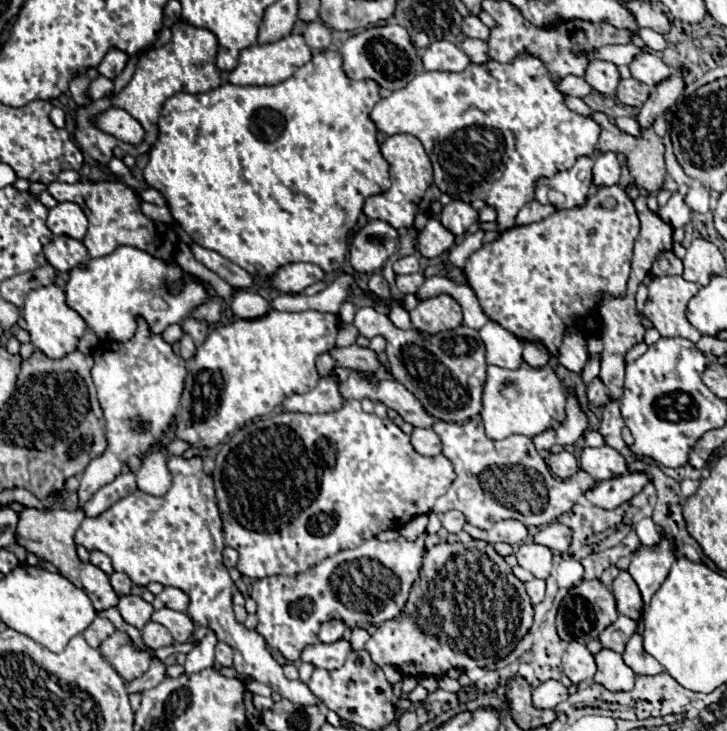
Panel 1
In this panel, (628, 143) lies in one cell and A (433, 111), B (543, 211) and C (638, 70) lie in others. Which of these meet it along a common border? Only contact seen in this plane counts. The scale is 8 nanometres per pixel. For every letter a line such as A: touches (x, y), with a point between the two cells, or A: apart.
A: touches (599, 135)
B: apart
C: apart

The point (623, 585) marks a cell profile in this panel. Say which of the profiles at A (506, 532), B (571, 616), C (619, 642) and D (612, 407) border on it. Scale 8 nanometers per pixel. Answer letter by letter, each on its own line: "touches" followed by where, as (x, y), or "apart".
A: apart
B: touches (614, 601)
C: touches (628, 616)
D: apart

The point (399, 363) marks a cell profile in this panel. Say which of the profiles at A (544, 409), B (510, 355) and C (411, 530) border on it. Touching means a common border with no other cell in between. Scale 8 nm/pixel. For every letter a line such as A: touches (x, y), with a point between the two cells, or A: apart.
A: touches (482, 389)
B: touches (484, 346)
C: apart

